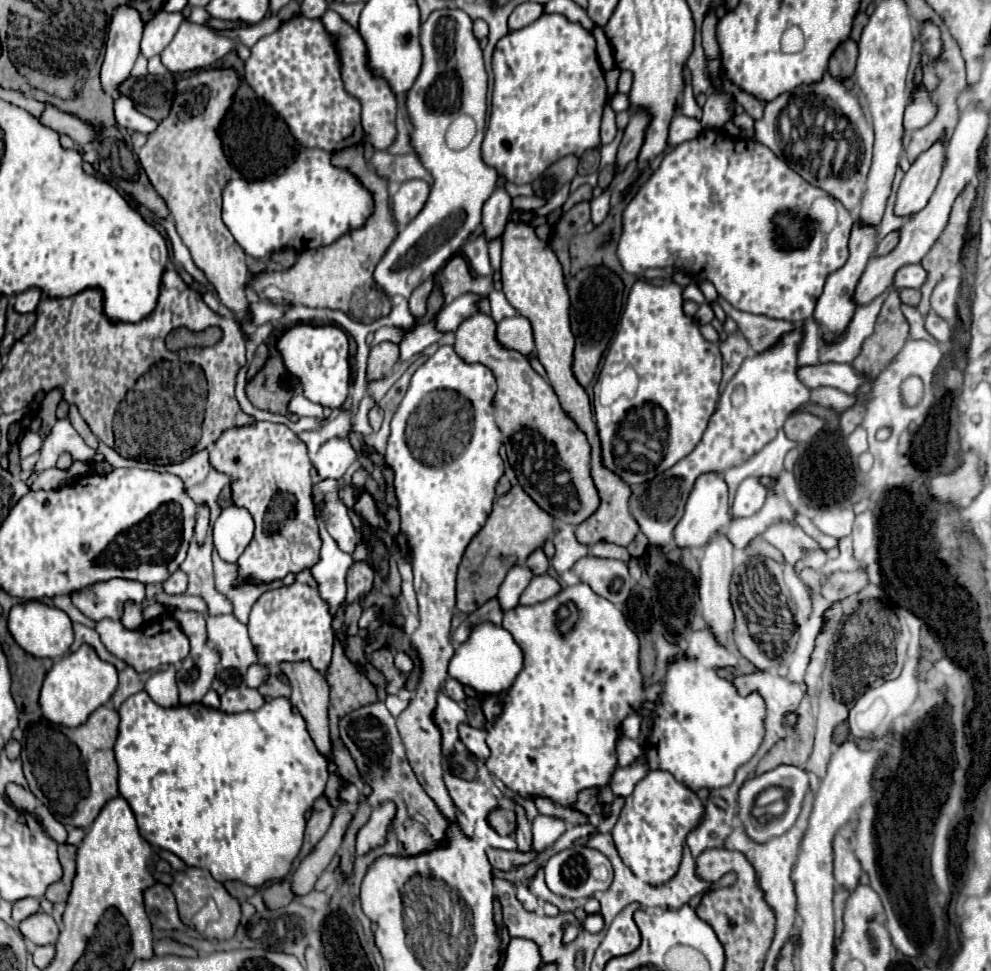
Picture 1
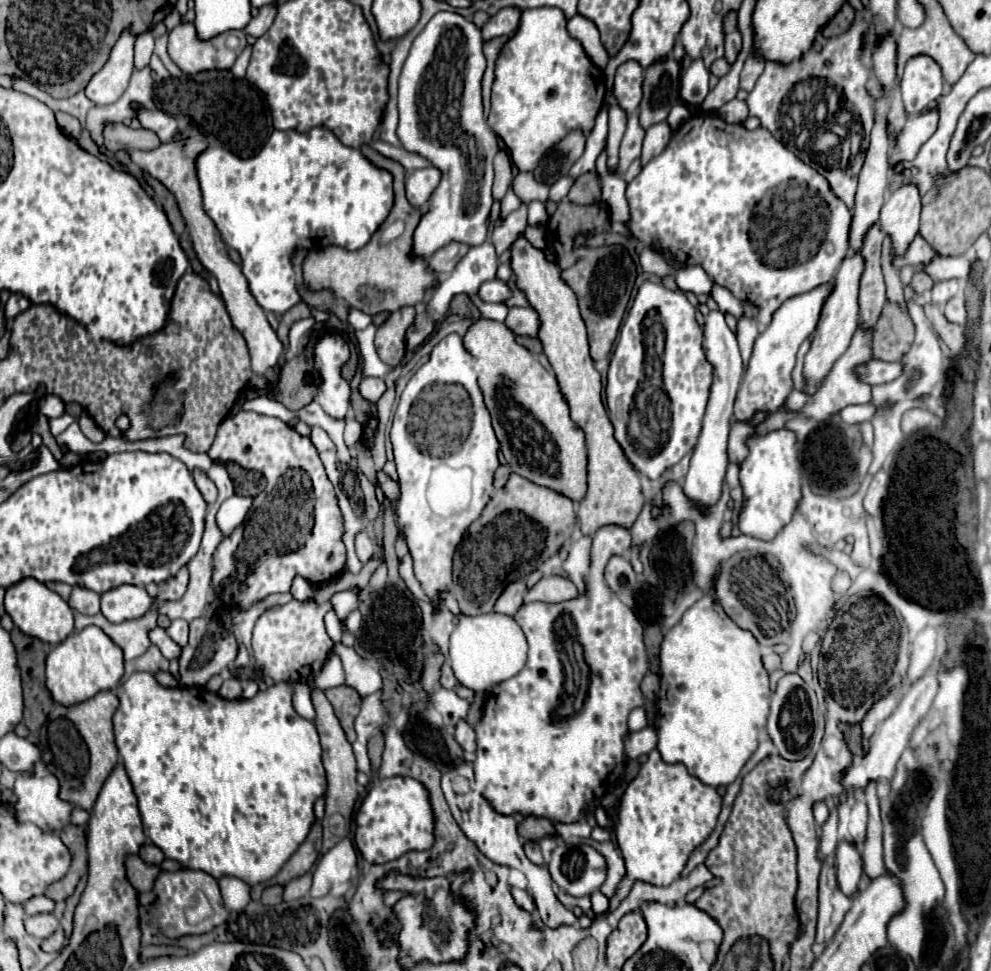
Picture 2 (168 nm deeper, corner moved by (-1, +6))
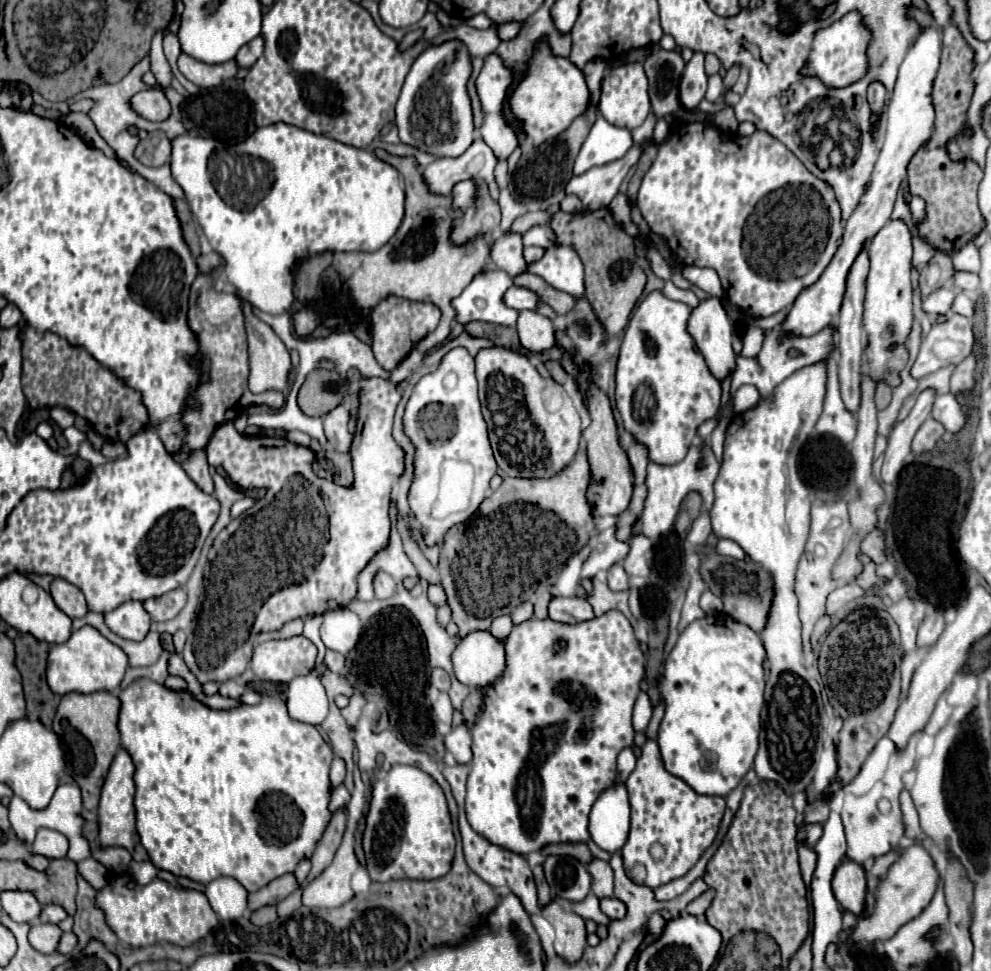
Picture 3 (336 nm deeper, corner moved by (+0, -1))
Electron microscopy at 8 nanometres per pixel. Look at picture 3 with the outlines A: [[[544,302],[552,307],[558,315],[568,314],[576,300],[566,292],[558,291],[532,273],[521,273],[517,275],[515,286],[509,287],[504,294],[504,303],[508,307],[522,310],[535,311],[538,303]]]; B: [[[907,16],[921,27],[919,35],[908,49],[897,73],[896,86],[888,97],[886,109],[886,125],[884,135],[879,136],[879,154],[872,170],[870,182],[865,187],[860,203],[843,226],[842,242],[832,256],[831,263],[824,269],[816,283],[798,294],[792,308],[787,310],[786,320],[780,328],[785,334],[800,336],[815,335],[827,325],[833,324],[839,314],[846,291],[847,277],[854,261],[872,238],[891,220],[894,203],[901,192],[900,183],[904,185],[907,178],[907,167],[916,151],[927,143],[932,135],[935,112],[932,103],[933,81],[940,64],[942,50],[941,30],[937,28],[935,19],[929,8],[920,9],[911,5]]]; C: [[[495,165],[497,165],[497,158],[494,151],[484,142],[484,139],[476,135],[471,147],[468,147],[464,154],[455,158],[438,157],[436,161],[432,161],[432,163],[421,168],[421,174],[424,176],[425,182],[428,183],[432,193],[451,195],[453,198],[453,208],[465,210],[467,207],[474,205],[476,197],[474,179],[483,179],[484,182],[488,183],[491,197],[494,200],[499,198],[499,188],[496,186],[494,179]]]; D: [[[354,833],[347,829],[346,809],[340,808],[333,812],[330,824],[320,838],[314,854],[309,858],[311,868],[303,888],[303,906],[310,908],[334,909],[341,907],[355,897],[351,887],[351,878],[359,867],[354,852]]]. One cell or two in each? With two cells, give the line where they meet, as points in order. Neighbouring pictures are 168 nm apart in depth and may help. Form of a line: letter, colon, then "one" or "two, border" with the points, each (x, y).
A: two, border (515, 286), (520, 285), (530, 288), (541, 301)
B: one
C: two, border (472, 180), (462, 180), (452, 189), (451, 194)
D: two, border (347, 829), (337, 846), (331, 863), (320, 874), (305, 884)

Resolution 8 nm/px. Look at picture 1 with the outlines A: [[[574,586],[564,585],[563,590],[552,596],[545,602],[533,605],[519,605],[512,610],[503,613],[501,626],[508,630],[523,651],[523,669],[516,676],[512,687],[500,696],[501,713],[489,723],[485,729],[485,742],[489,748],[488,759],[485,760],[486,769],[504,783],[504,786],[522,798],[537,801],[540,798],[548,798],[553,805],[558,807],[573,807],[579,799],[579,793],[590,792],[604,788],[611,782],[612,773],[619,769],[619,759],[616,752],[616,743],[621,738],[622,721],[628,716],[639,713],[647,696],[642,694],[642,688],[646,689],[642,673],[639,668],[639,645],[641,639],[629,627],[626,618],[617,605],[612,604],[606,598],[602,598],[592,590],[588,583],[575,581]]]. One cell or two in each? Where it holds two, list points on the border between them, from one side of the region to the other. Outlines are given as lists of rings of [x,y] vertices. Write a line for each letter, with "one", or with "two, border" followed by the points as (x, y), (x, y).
A: one

